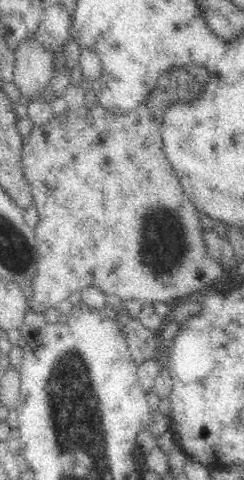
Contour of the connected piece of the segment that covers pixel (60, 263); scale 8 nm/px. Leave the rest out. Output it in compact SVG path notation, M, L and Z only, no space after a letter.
M195 65L189 67L175 68L167 71L159 81L157 89L153 91L153 95L141 105L137 110L129 115L111 115L103 110L98 104L93 108L81 109L81 111L69 111L59 117L51 118L48 123L33 129L28 138L23 139L21 155L21 174L31 190L32 205L36 208L38 214L38 224L34 229L34 238L36 239L36 248L38 253L37 275L32 281L31 296L28 299L29 309L35 313L42 314L48 309L56 308L63 300L67 300L71 293L81 291L83 288L93 285L98 287L111 300L116 302L137 301L142 304L155 301L170 302L174 299L188 300L197 294L213 289L217 283L221 282L221 278L228 269L217 263L212 255L209 255L205 242L203 241L203 227L199 223L199 211L195 206L189 203L189 197L181 189L179 180L168 162L166 155L162 149L161 129L162 116L164 110L177 101L191 101L195 99L201 91L205 90L209 80L209 73L203 68Z

